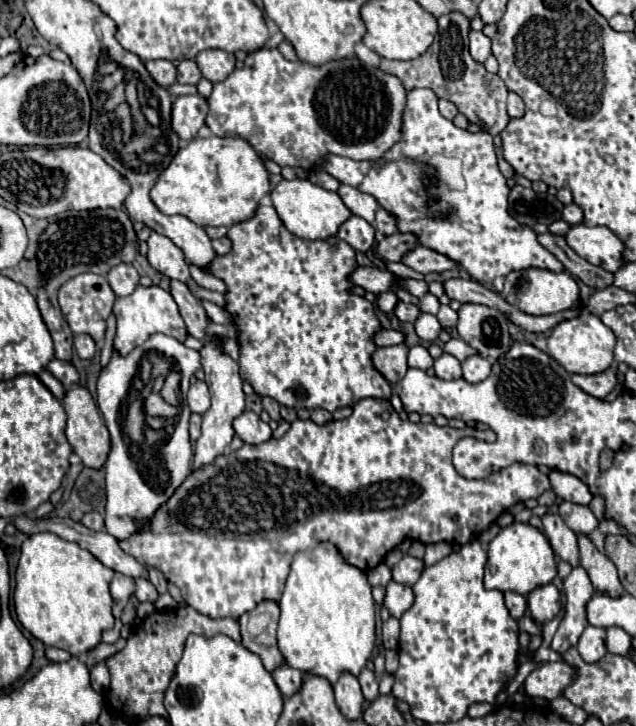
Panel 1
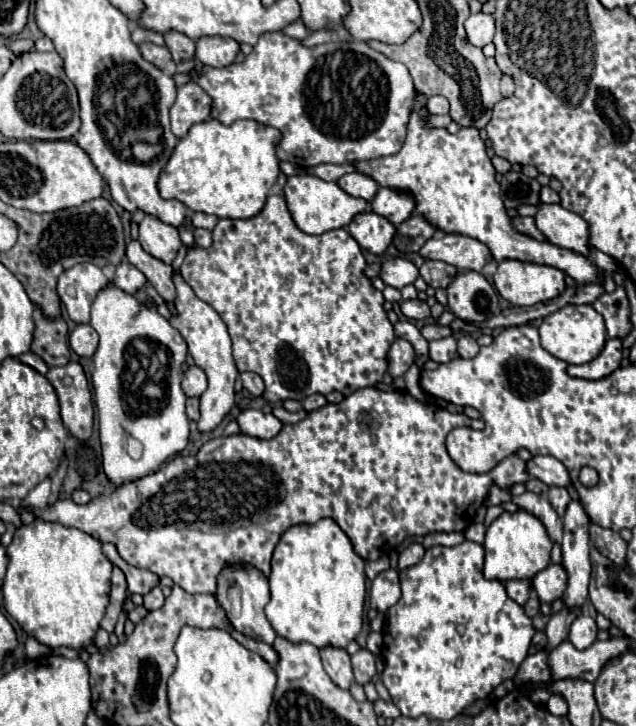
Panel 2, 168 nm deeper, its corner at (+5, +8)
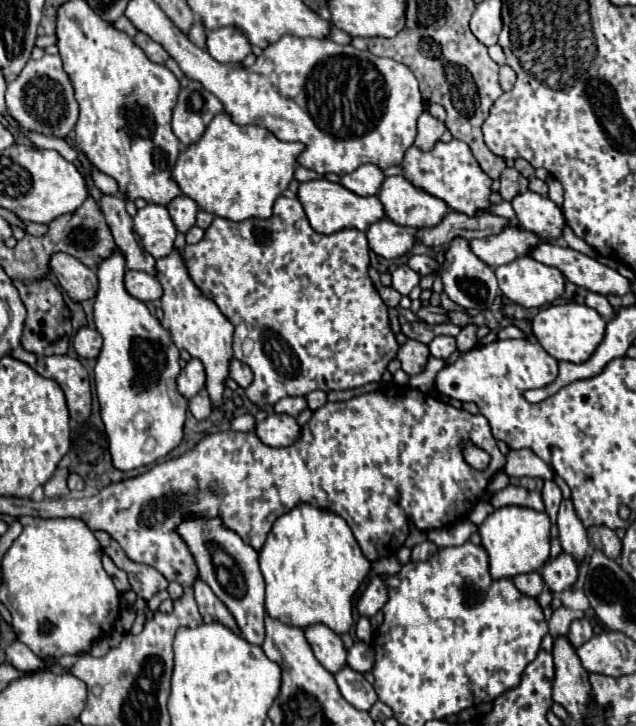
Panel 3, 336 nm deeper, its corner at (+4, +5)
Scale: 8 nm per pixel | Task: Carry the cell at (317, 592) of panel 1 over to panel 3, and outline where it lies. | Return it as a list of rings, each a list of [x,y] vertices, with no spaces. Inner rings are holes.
[[[301,504],[293,508],[291,512],[283,514],[273,530],[267,536],[267,542],[263,550],[259,552],[259,564],[261,572],[267,584],[267,594],[265,594],[265,610],[273,620],[285,622],[287,626],[297,626],[297,628],[309,628],[315,624],[325,624],[329,626],[335,634],[345,634],[353,626],[353,596],[359,590],[361,582],[371,570],[371,562],[363,556],[351,528],[347,522],[333,514],[319,510],[311,504]]]

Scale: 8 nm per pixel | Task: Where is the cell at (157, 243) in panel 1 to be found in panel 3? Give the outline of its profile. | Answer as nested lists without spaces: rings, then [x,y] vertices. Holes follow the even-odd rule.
[[[147,204],[137,212],[135,232],[139,234],[143,248],[155,258],[165,258],[173,252],[173,242],[177,236],[175,224],[165,206]]]

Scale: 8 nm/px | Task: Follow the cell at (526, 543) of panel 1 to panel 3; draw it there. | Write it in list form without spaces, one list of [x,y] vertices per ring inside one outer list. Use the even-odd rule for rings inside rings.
[[[523,506],[497,508],[481,526],[483,548],[489,554],[489,570],[495,580],[515,578],[517,574],[539,572],[549,560],[549,516]]]

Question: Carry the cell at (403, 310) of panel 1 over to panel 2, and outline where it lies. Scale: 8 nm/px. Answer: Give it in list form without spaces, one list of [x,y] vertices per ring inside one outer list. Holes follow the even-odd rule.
[[[412,299],[412,301],[402,301],[402,313],[408,317],[408,319],[416,319],[416,321],[422,321],[422,319],[428,319],[430,317],[430,307],[428,303],[420,301],[420,299]]]

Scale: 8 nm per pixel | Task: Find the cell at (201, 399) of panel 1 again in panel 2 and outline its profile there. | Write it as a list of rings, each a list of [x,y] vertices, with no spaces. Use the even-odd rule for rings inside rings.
[[[192,365],[182,377],[182,391],[186,393],[186,397],[200,397],[206,387],[206,373],[200,367]]]

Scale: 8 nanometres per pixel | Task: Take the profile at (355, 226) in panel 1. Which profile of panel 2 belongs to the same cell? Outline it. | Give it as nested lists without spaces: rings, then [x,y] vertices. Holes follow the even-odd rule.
[[[366,211],[354,217],[354,221],[348,225],[348,231],[362,249],[382,255],[396,235],[396,225],[374,211]]]

